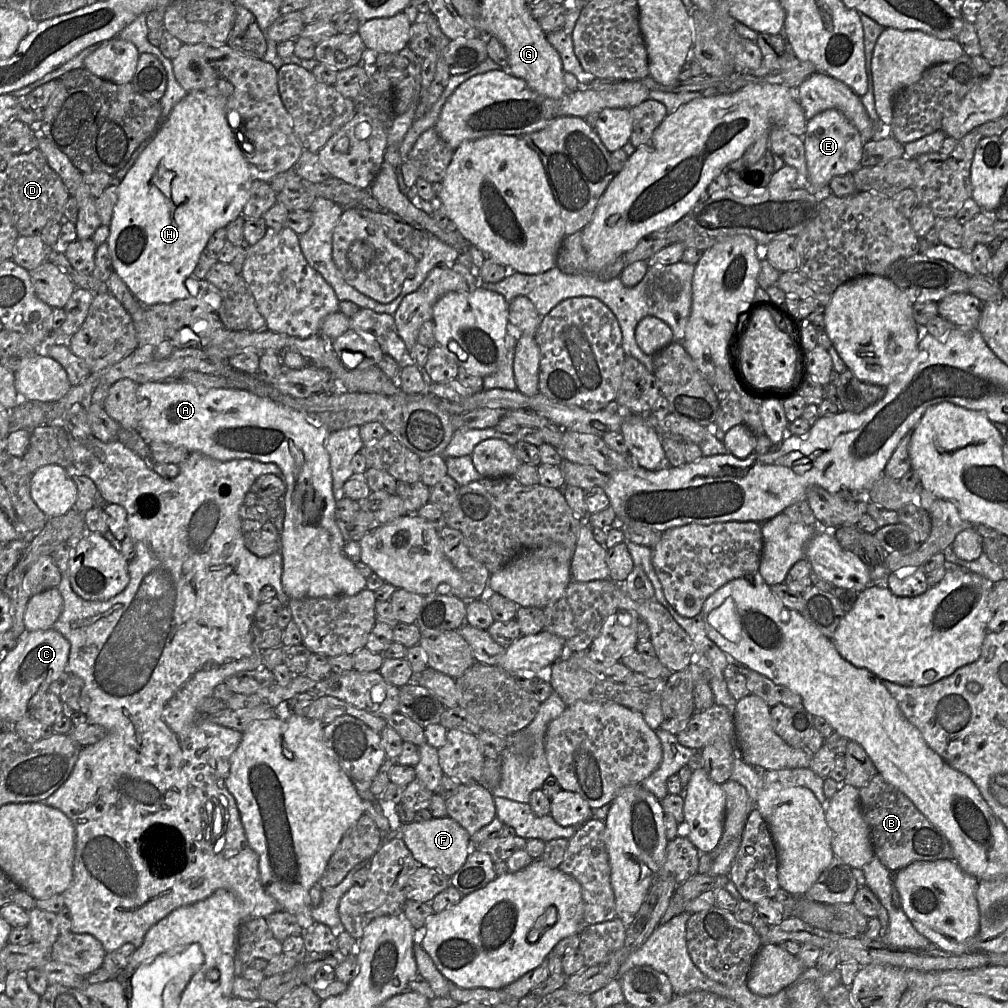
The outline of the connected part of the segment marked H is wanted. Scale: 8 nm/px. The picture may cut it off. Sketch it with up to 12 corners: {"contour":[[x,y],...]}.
{"contour":[[188,92],[121,180],[107,243],[143,305],[186,299],[255,179]]}

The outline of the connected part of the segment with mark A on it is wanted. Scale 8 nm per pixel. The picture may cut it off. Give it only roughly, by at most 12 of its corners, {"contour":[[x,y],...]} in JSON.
{"contour":[[148,381],[147,441],[279,466],[289,599],[367,580],[336,525],[331,431],[238,388]]}

